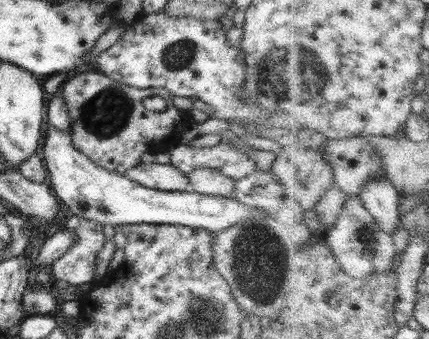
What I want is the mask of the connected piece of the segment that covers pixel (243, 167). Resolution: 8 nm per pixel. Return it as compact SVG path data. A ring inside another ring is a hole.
M174 142L167 151L171 166L185 175L195 168L208 168L235 181L241 180L256 169L255 162L249 160L235 146L222 142L211 147L195 149Z

